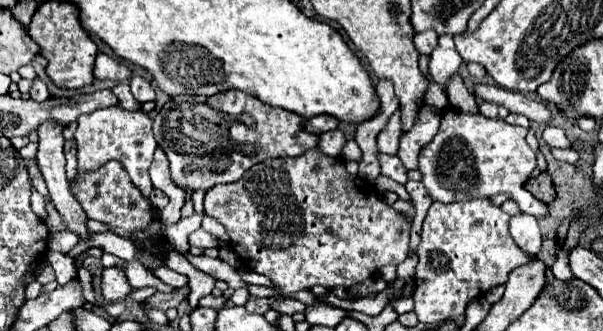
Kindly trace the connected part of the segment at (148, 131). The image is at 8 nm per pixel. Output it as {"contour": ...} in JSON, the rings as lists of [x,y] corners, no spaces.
{"contour":[[[120,106],[102,108],[92,114],[78,118],[78,130],[74,134],[78,144],[78,172],[86,174],[98,170],[110,160],[118,160],[124,170],[130,174],[134,186],[142,192],[144,198],[150,198],[152,180],[148,176],[148,168],[156,150],[156,138],[152,134],[152,118],[146,112],[128,112]]]}

